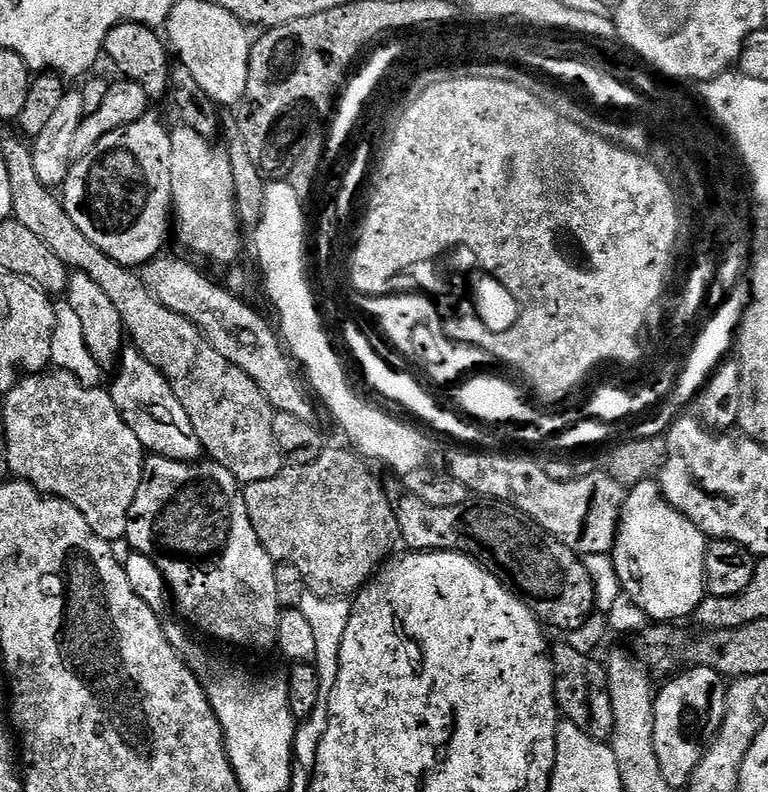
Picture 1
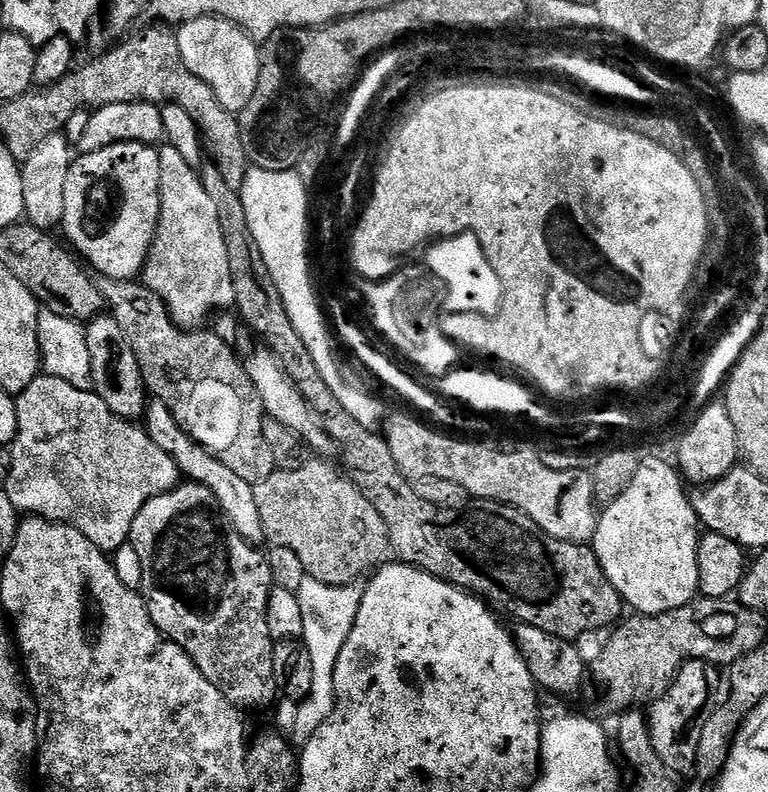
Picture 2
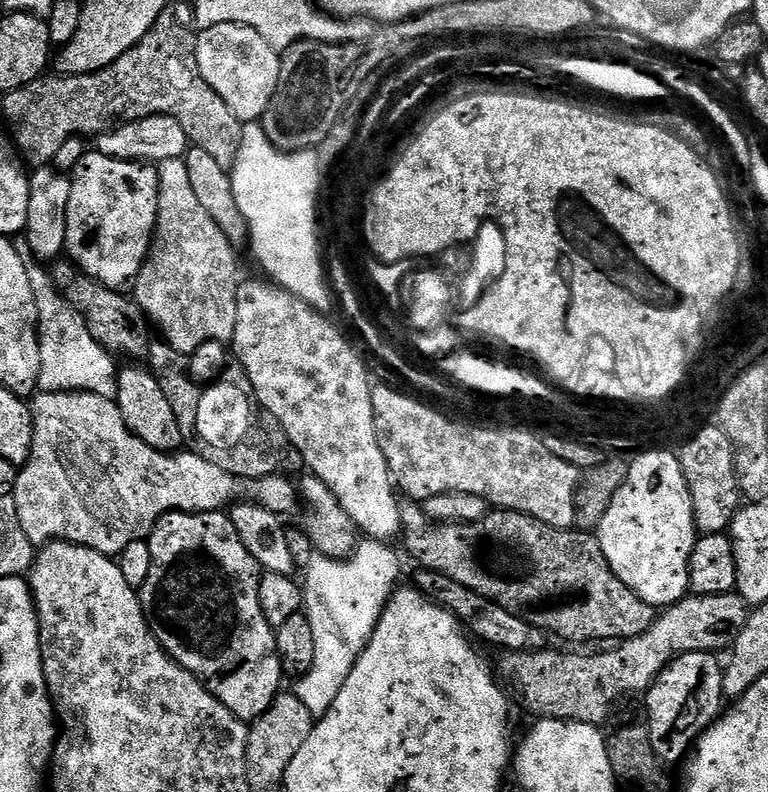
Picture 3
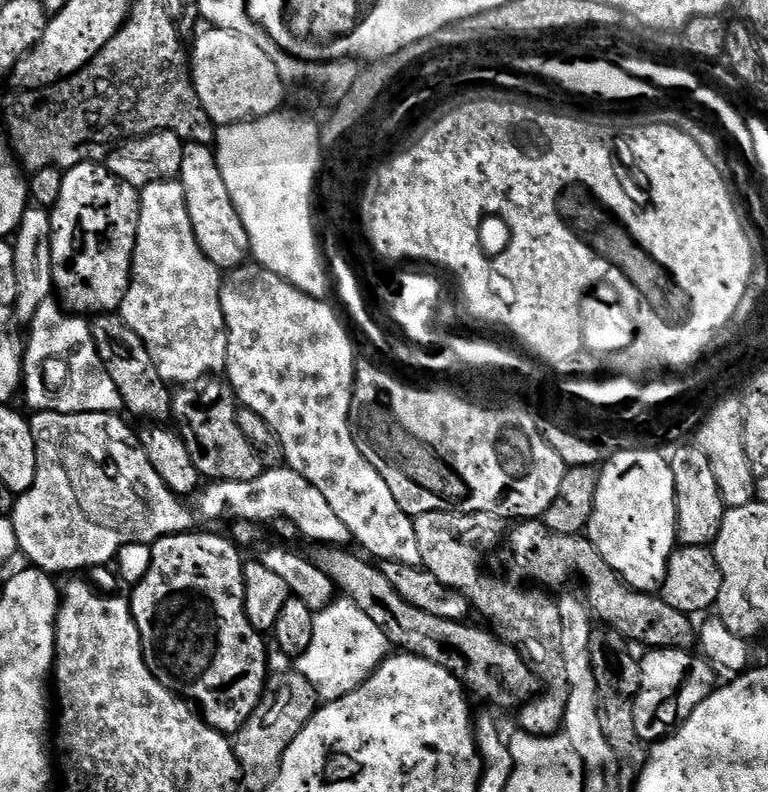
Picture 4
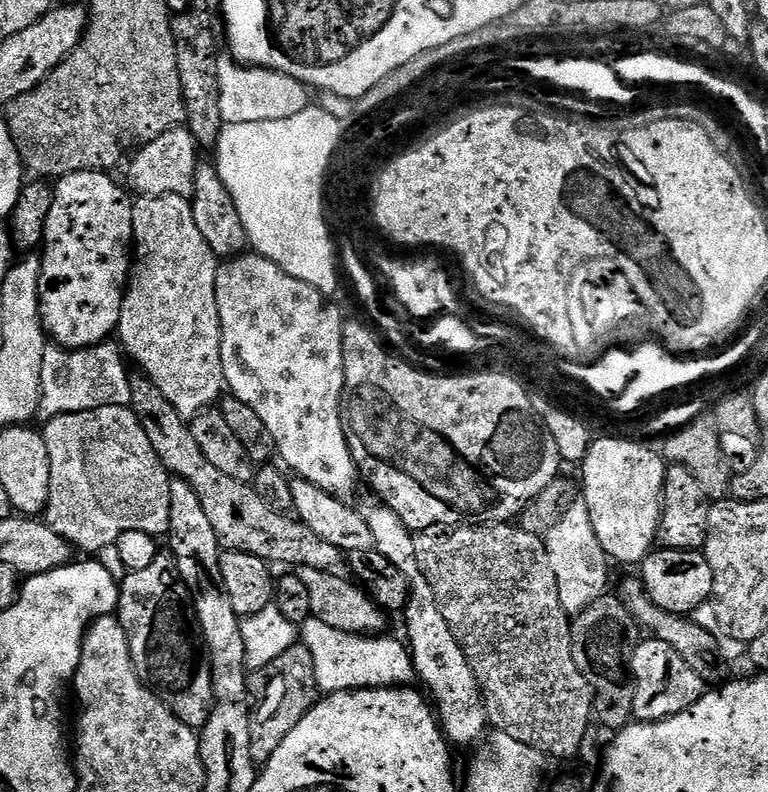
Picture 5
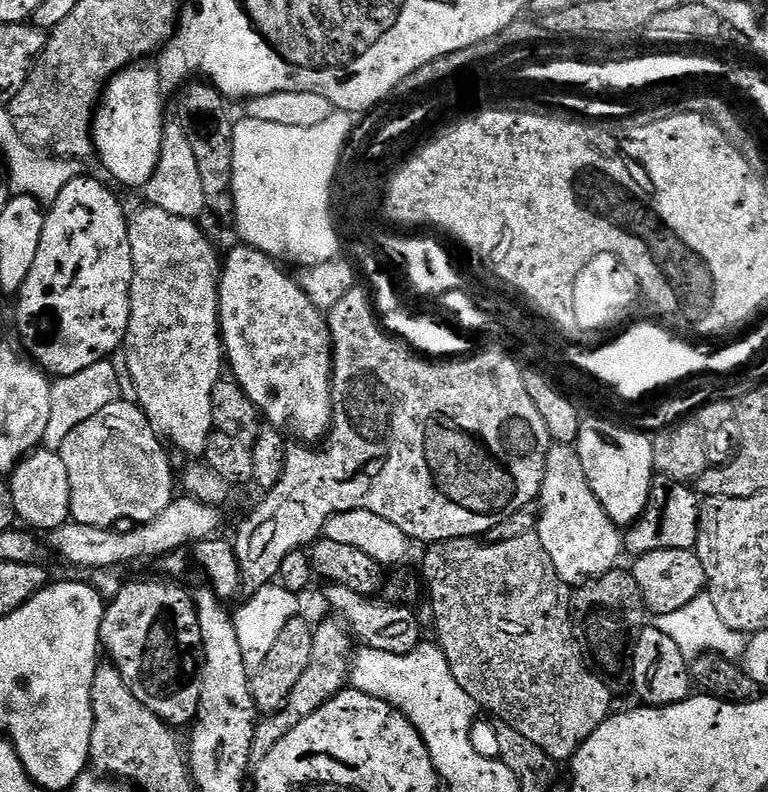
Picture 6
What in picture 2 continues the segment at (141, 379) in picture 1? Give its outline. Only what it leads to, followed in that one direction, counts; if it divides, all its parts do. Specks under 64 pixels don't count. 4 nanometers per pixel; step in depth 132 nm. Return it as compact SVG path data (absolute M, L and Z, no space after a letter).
M152 402L146 408L146 431L148 437L154 443L166 450L170 458L179 466L181 473L191 483L202 484L212 491L215 503L220 503L220 508L224 511L224 516L236 528L262 529L262 518L258 514L258 502L254 502L254 485L246 482L246 478L238 478L230 466L226 466L220 461L220 457L197 444L184 432L184 428L176 421L174 412L166 407L165 404Z

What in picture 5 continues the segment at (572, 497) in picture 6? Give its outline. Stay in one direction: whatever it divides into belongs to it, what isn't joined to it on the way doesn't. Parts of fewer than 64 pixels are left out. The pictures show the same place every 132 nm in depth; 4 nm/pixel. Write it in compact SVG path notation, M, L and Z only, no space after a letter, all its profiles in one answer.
M573 502L552 530L543 537L550 554L550 567L558 578L558 598L562 598L562 610L569 618L583 614L590 605L598 602L609 591L608 567L610 561L598 534L594 534L594 522L590 522L590 510L582 502Z

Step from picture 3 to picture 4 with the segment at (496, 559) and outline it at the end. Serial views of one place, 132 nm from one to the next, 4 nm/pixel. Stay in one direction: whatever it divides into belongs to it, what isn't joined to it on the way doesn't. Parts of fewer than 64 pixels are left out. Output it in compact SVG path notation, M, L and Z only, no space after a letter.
M540 518L525 520L517 523L515 526L517 528L513 532L511 529L507 533L506 545L508 544L508 568L514 575L521 576L521 578L516 578L524 582L535 582L537 585L547 586L549 589L552 589L562 587L571 576L580 575L584 579L585 593L583 592L583 595L586 597L589 613L601 625L620 632L625 640L629 642L637 640L638 643L645 644L643 647L648 650L654 648L683 648L685 650L692 650L697 647L697 625L695 623L691 624L688 621L691 619L685 613L674 610L674 606L670 606L665 602L663 595L634 590L604 561L602 554L598 554L596 547L583 535L567 536L566 534L555 533L554 530L548 529L543 519Z

